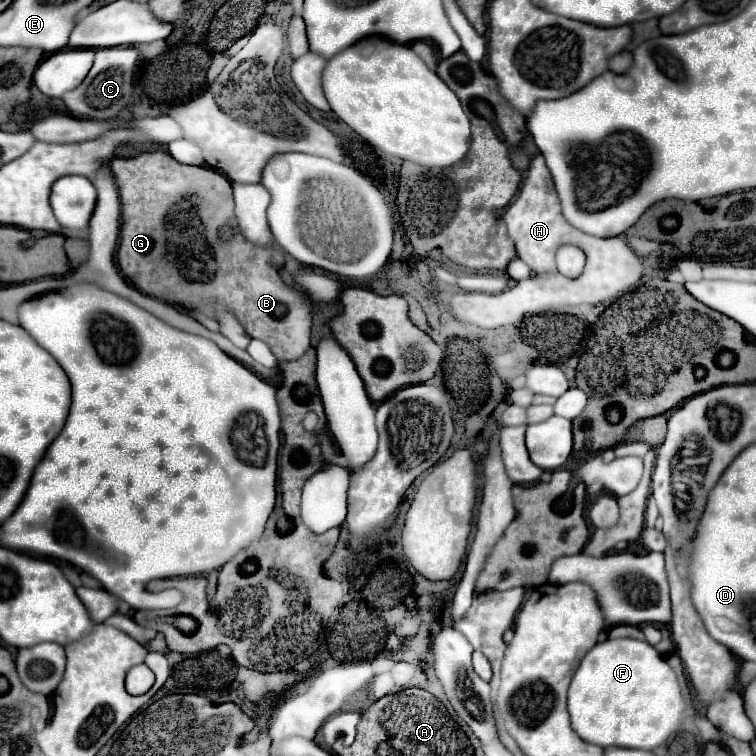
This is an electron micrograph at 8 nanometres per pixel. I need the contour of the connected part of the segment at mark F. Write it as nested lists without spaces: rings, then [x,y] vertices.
[[[607,639],[581,661],[569,687],[569,715],[575,733],[599,747],[653,751],[689,719],[677,675],[653,645],[637,639]]]

